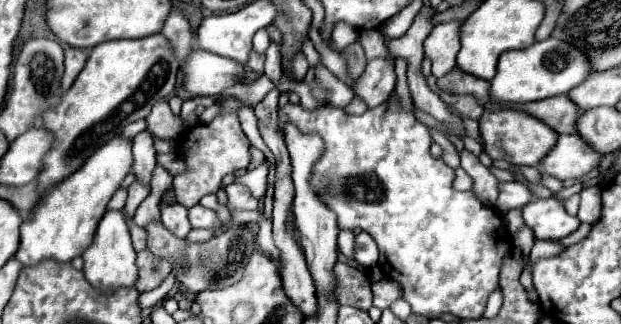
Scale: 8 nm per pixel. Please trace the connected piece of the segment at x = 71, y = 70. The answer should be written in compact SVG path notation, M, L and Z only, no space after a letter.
M74 47L66 49L66 61L64 61L66 71L64 71L64 75L62 75L62 83L60 83L60 85L62 85L62 91L68 91L68 89L70 89L70 85L72 85L74 79L78 77L78 73L84 69L86 59L88 59L86 51L82 51L82 49L74 49Z

